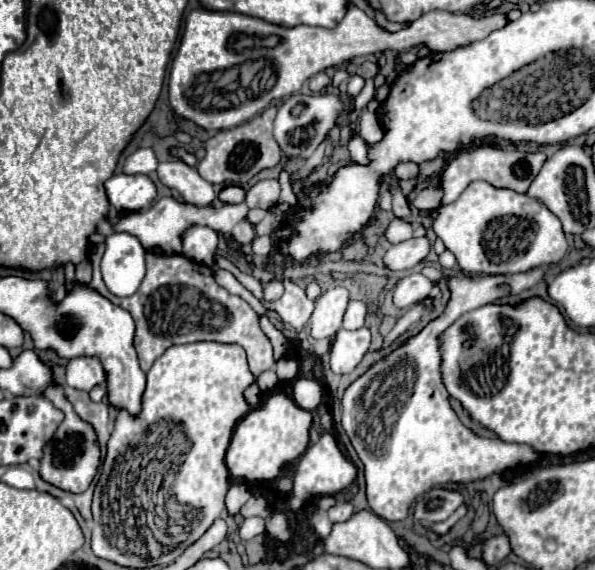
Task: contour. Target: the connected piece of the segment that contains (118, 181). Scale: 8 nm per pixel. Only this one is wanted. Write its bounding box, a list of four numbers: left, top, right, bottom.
[106,173,156,213]

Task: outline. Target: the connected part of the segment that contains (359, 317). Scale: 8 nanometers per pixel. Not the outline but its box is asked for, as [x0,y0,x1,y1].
[344,301,366,329]

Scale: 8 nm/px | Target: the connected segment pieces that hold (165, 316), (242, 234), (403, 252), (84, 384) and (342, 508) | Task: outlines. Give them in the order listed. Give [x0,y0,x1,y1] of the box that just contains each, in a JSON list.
[[90,243,276,375],[230,221,254,245],[384,235,430,271],[66,357,106,391],[328,503,354,523]]

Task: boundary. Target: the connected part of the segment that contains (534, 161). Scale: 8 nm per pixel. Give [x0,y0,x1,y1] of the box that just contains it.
[440,145,546,203]

